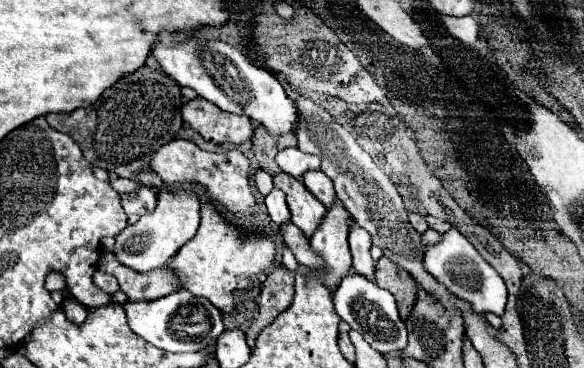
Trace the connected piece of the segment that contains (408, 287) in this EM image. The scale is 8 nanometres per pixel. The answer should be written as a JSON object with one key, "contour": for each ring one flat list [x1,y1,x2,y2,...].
{"contour":[[383,256,375,266,375,282,395,296,399,316,401,320,407,320,417,300,417,282,407,272,403,272,403,268,395,266,387,256]]}

